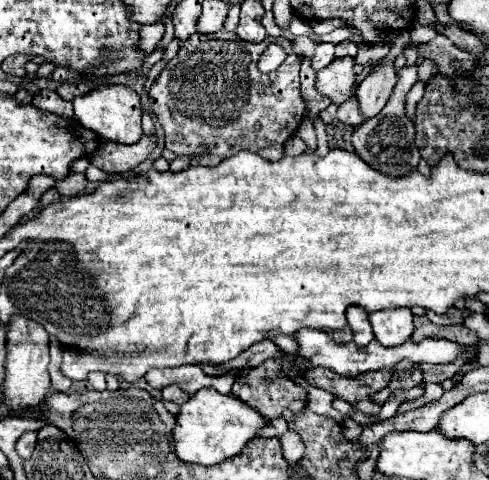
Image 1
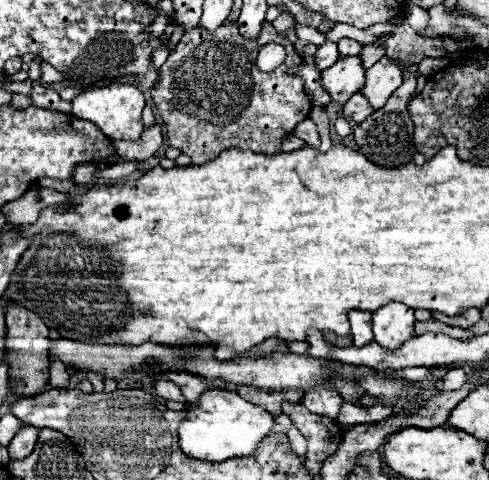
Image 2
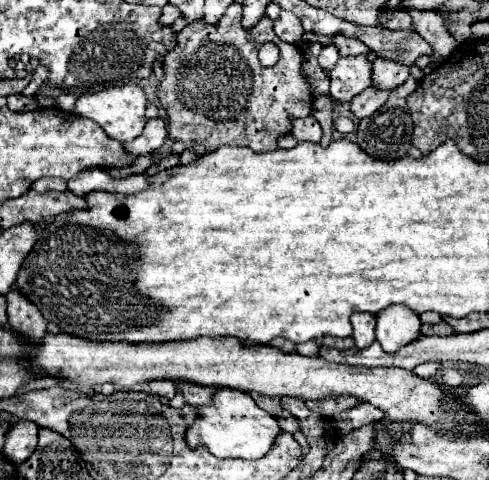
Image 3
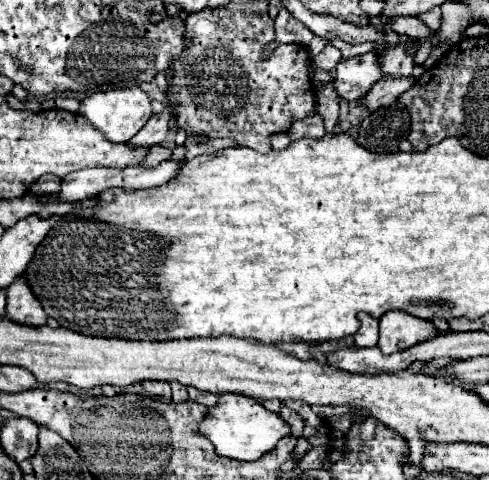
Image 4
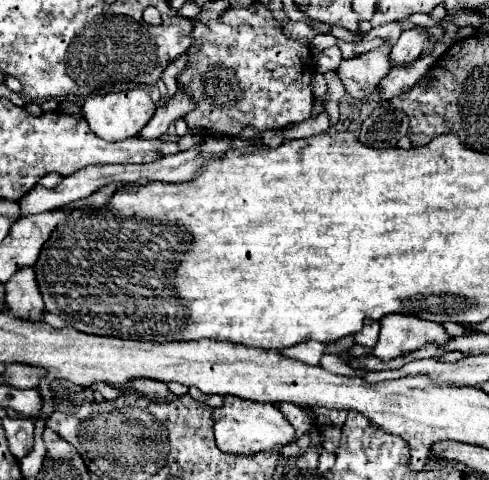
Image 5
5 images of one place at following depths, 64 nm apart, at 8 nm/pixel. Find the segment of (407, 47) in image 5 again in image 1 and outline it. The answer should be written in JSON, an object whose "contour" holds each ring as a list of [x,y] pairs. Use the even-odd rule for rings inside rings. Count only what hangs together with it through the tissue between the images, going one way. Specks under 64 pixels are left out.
{"contour":[[[394,34],[388,39],[394,39],[390,42],[389,54],[386,58],[382,58],[378,66],[372,68],[372,72],[360,82],[356,90],[356,96],[360,100],[360,110],[364,112],[366,118],[376,116],[376,112],[380,112],[386,106],[388,98],[392,96],[392,90],[398,82],[398,74],[394,67],[395,59],[411,42],[409,34]]]}

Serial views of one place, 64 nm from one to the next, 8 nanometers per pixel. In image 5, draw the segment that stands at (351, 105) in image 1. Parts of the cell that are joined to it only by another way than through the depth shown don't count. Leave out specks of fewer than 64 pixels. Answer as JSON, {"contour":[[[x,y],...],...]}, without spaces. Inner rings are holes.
{"contour":[[[438,42],[432,52],[416,58],[412,64],[394,66],[392,72],[378,86],[380,98],[384,102],[388,102],[388,100],[392,100],[392,96],[400,96],[402,92],[408,92],[408,88],[412,88],[416,82],[420,82],[446,50],[448,50],[448,46],[444,42]]]}

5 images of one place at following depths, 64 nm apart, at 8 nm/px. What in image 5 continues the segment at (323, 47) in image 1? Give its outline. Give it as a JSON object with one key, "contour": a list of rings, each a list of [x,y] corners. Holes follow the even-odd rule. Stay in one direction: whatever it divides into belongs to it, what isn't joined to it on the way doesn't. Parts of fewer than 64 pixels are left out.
{"contour":[[[326,48],[316,56],[316,70],[322,74],[328,70],[338,70],[340,62],[342,62],[340,48]]]}

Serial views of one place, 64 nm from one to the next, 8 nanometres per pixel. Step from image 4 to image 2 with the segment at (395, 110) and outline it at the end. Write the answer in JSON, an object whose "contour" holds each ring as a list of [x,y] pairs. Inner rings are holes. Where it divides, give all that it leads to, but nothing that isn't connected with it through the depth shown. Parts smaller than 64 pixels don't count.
{"contour":[[[404,72],[402,86],[396,88],[396,92],[392,92],[388,102],[354,128],[354,140],[358,144],[358,150],[374,164],[378,164],[378,166],[402,166],[402,164],[412,162],[412,154],[416,148],[414,148],[414,140],[412,140],[414,124],[412,124],[412,118],[408,114],[408,100],[414,94],[416,94],[416,74]]]}

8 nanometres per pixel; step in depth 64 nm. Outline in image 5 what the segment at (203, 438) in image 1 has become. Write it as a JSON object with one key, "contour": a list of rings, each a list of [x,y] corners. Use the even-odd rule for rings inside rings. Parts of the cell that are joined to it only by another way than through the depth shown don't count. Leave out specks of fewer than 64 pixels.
{"contour":[[[224,396],[224,406],[216,408],[214,414],[214,438],[220,450],[232,454],[256,454],[274,450],[294,442],[294,428],[282,416],[274,404],[252,404],[252,400],[240,400],[236,396]]]}

